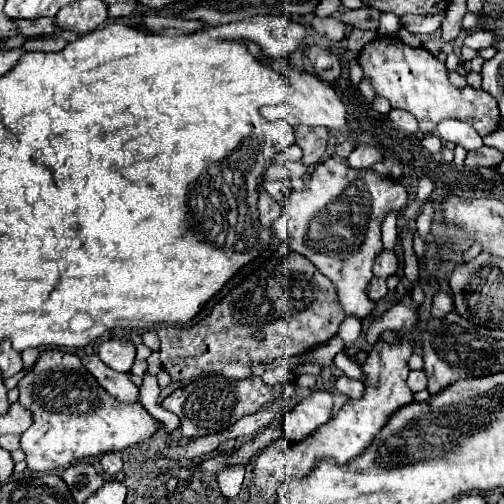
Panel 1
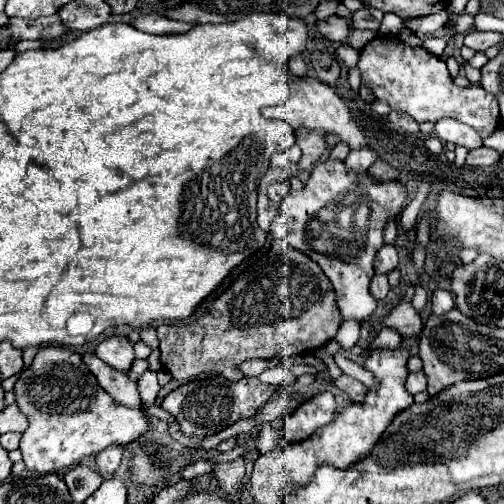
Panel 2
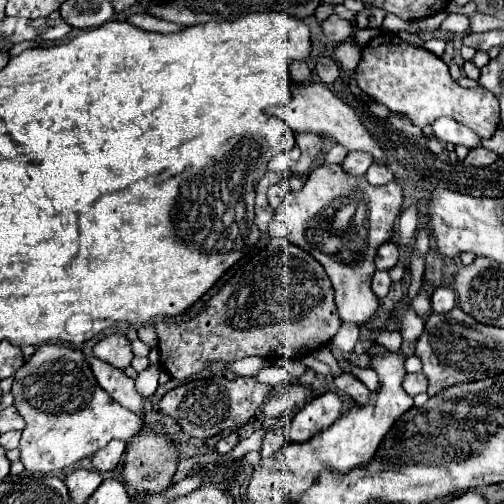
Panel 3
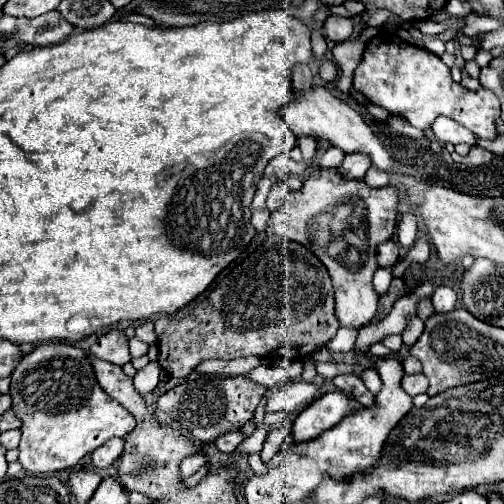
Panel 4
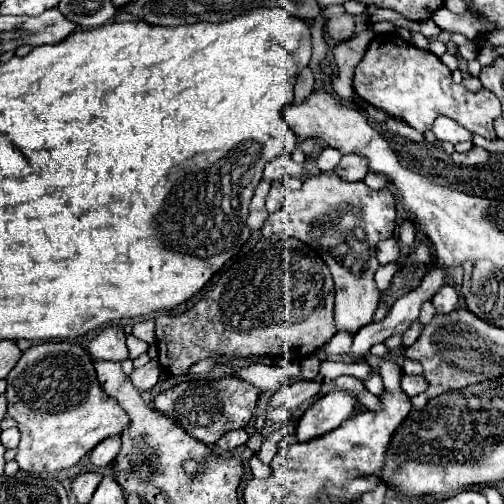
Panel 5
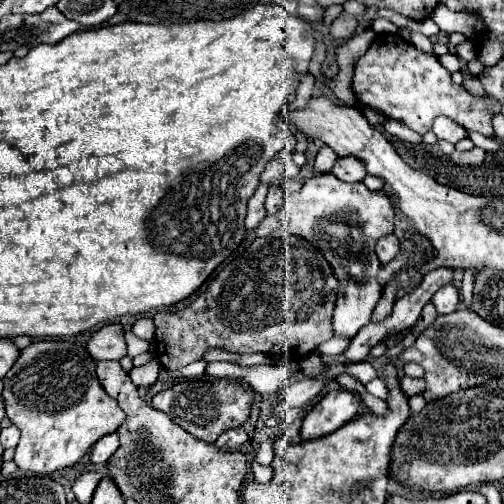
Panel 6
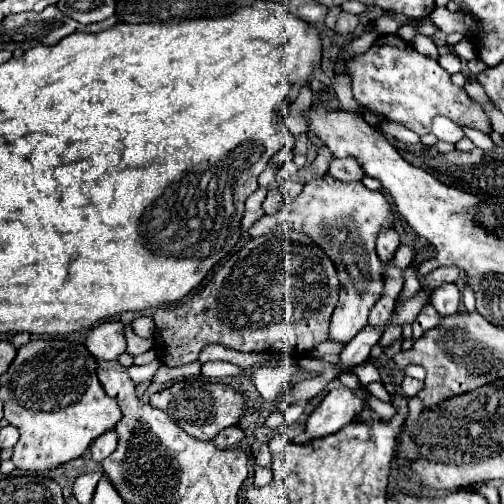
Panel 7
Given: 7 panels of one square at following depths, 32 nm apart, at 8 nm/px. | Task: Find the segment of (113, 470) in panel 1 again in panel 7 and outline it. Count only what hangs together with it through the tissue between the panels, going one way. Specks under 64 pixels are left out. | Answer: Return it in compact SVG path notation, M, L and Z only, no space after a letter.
M114 430L102 434L100 438L96 438L90 446L90 454L92 454L92 460L94 462L102 462L104 458L108 458L114 450L116 450L116 444L118 444L118 436Z

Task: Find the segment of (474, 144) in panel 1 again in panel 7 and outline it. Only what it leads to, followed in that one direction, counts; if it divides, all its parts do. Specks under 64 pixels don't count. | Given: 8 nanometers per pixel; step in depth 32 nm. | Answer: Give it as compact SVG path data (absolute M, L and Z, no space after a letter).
M434 118L432 122L432 132L438 136L438 140L444 140L444 142L450 142L450 144L456 144L458 140L464 138L464 132L458 124L454 124L452 120L448 118Z

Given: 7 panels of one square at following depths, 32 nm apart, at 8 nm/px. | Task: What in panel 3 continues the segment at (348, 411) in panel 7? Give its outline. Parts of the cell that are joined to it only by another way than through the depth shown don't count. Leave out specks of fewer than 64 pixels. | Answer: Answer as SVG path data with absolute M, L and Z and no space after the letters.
M334 392L320 394L312 398L292 420L288 428L290 442L304 442L310 440L316 432L326 428L328 424L336 422L342 414L344 406L342 400Z

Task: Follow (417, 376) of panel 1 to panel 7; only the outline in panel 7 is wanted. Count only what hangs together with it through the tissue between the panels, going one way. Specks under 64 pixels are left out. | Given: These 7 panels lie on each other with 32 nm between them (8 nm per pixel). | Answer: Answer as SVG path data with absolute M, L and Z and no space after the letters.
M404 376L400 388L402 388L402 394L404 394L406 398L410 398L410 396L416 396L416 394L424 388L424 382L422 382L422 380L416 380L416 378Z

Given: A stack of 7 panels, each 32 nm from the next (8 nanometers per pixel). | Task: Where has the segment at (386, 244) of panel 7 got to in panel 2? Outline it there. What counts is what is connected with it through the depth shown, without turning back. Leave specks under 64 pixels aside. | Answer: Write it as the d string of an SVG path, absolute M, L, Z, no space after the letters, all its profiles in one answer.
M382 246L374 260L374 272L376 274L390 274L398 268L398 252L394 246Z

